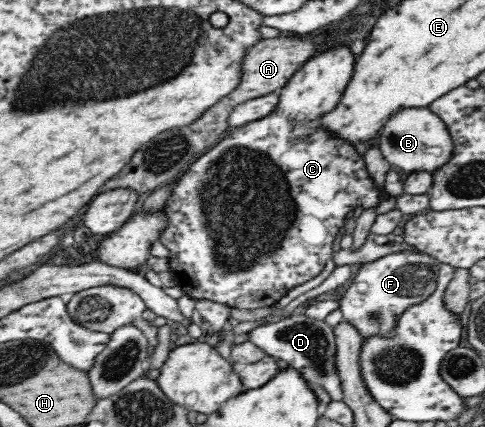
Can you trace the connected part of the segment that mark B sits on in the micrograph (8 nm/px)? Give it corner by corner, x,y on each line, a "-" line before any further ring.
404,108
395,113
379,131
378,148
394,166
405,172
433,171
451,155
452,140
441,117
428,108

